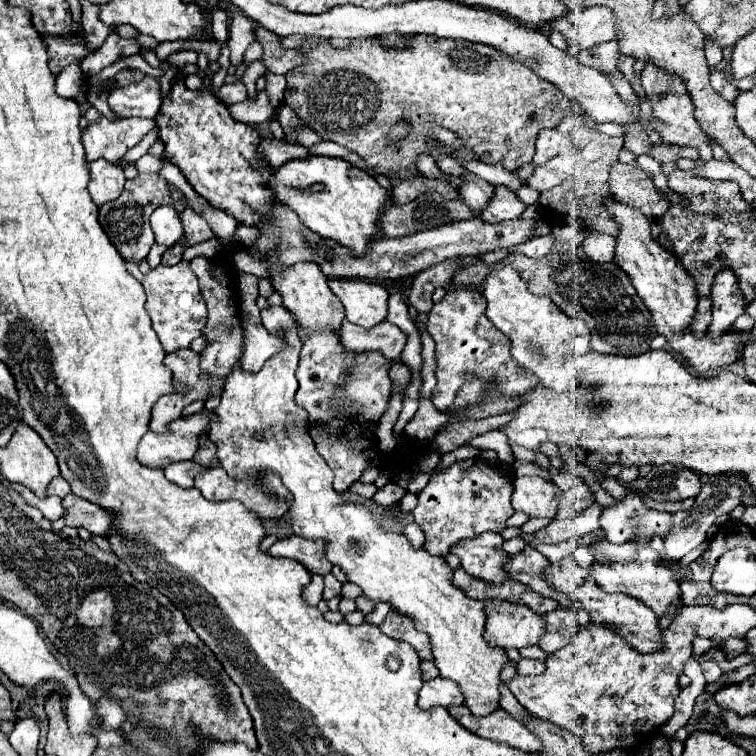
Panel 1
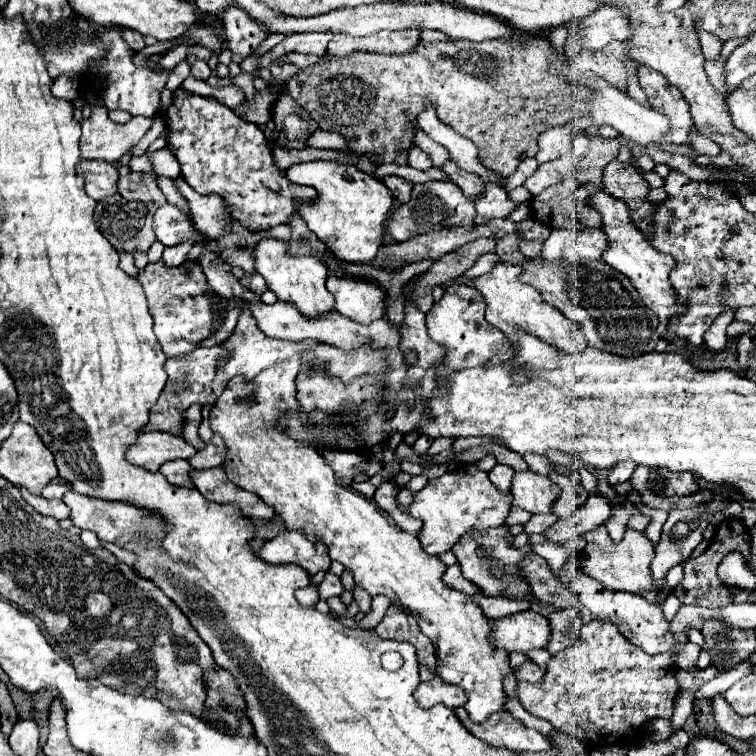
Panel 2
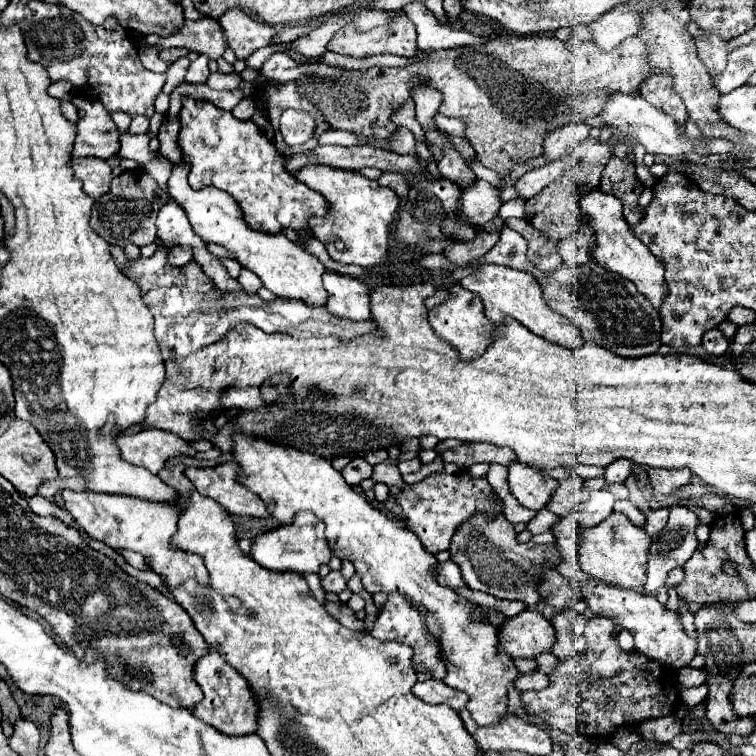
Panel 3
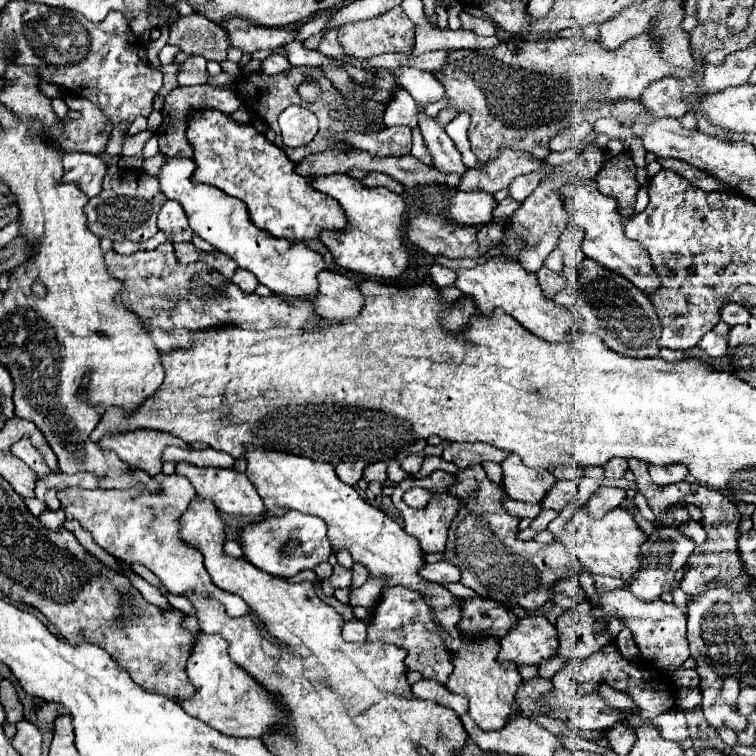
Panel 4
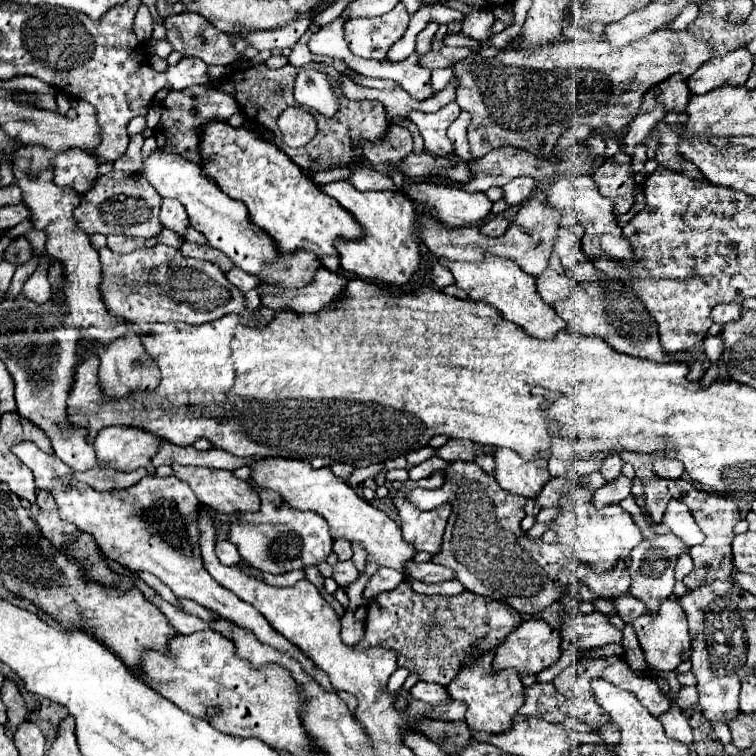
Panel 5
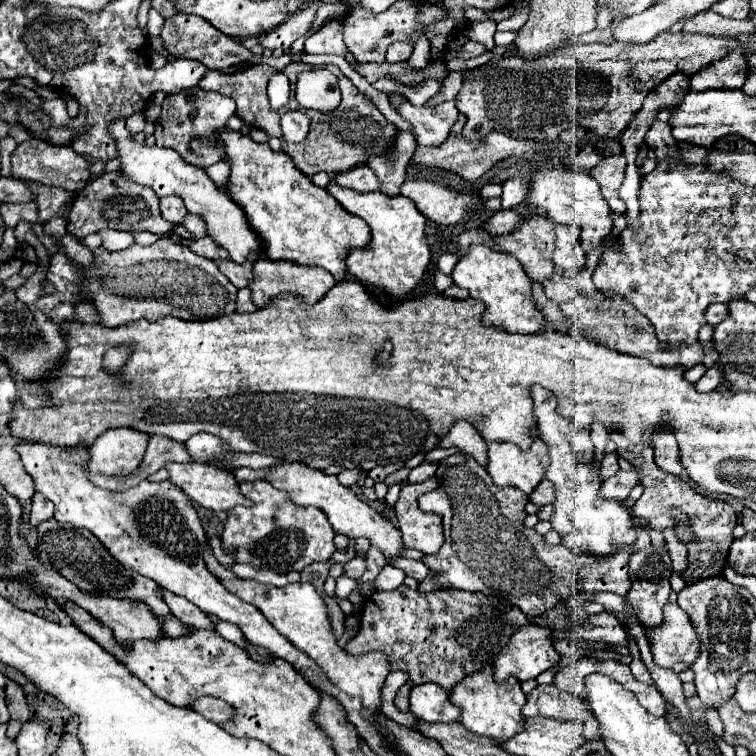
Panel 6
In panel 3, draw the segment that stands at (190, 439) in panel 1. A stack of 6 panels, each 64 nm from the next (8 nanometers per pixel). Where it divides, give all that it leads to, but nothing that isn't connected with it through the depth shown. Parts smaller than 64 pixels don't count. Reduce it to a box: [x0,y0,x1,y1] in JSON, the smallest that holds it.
[116,430,196,474]

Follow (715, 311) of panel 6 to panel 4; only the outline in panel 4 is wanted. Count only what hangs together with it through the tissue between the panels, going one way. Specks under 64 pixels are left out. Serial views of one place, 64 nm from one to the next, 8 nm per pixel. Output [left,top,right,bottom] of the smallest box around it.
[720,304,750,326]

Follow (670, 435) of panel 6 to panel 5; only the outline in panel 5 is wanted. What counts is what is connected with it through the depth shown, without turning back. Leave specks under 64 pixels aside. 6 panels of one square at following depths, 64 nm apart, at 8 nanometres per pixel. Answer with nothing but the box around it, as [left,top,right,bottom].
[652,450,684,478]

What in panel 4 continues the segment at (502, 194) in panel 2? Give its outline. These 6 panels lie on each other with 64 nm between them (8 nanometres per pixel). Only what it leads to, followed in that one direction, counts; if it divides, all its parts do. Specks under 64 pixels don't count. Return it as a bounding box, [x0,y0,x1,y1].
[448,192,496,226]

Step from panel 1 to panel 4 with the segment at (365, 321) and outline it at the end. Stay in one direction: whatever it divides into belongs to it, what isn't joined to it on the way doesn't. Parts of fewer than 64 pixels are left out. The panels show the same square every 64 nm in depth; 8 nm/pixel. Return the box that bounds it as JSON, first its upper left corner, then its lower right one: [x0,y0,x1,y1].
[300,270,362,320]

